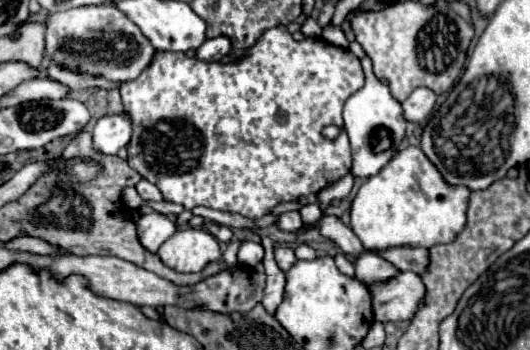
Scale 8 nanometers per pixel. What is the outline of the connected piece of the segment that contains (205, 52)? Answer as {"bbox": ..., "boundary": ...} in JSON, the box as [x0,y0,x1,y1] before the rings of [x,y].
{"bbox":[195,37,231,61],"boundary":[[[215,37],[215,39],[207,39],[195,51],[195,57],[199,61],[219,61],[219,59],[227,57],[229,51],[231,51],[231,41],[227,37]]]}

